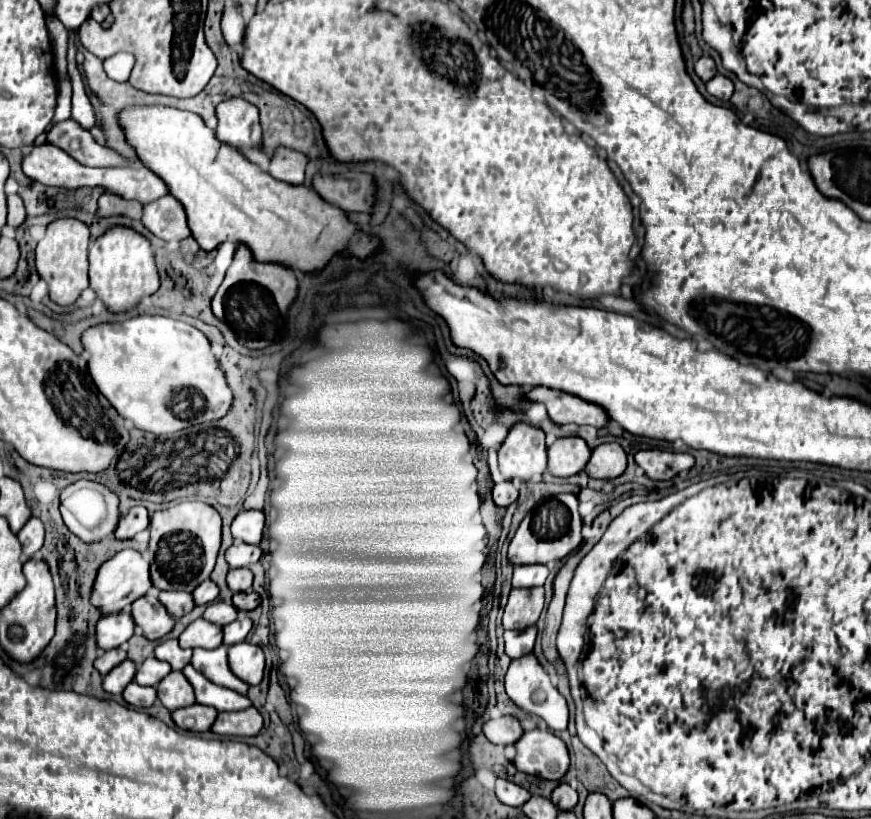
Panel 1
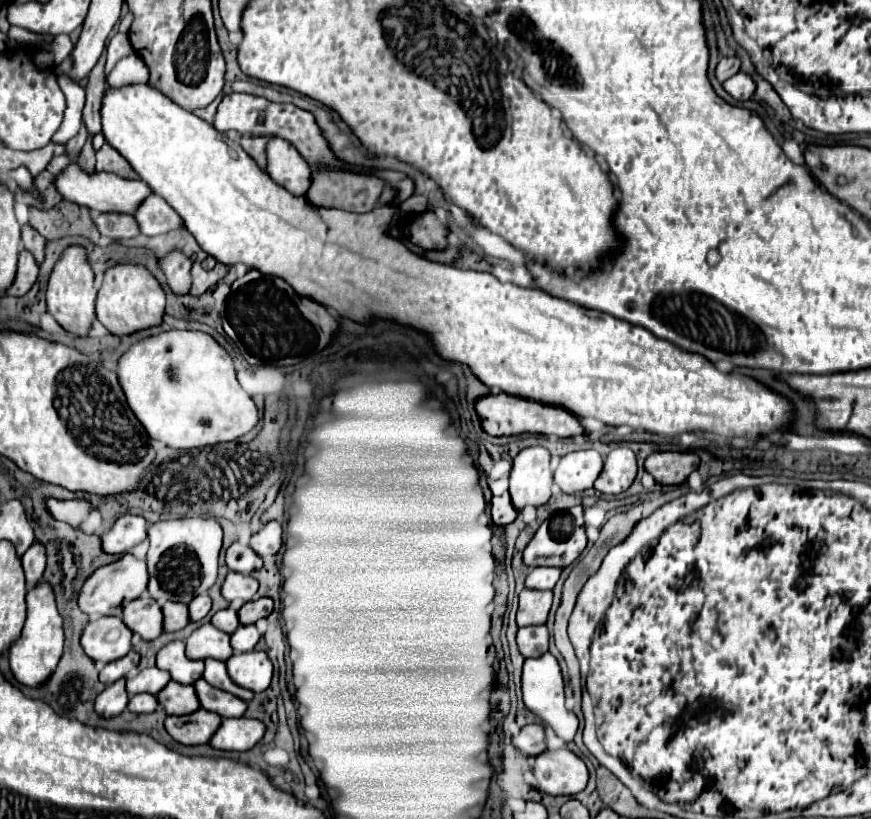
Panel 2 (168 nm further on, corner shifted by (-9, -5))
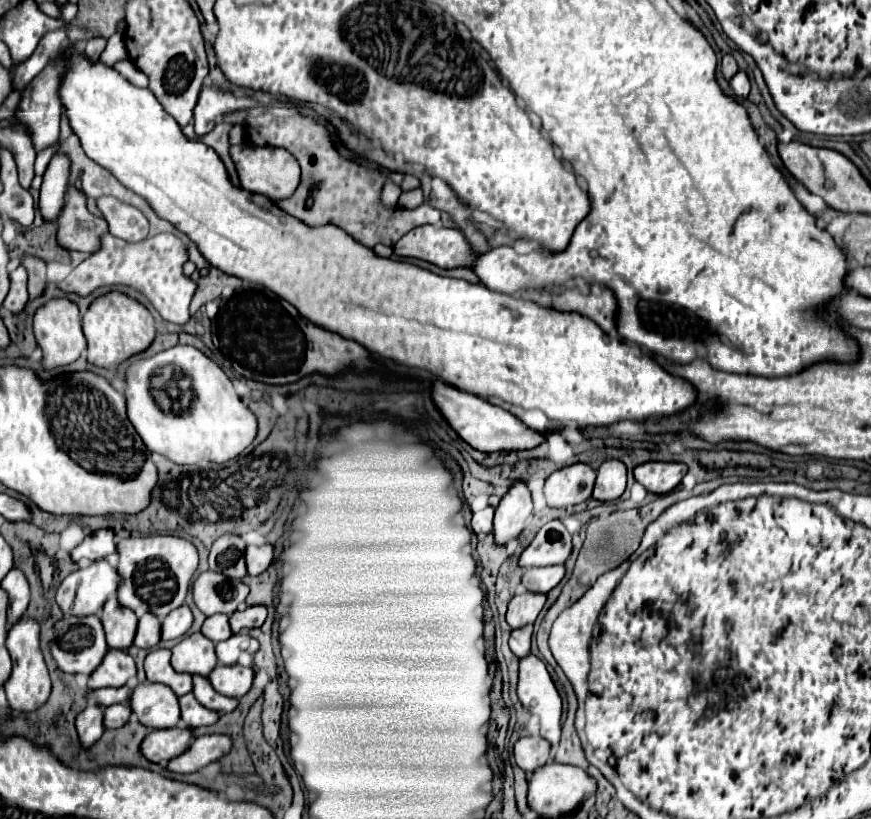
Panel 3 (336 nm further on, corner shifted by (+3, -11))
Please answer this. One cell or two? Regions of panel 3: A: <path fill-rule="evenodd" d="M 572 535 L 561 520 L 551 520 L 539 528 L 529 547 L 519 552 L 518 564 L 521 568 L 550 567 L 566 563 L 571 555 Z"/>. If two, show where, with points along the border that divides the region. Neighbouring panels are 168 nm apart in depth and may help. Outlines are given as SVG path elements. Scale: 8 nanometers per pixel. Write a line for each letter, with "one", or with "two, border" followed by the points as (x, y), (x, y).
A: one

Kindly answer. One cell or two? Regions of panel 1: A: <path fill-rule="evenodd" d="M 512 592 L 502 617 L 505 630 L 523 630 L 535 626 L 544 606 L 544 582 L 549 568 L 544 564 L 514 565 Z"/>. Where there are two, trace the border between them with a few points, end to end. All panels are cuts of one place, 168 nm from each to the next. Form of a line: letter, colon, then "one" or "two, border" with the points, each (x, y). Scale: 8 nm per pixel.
A: two, border (513, 587), (528, 587), (542, 587)

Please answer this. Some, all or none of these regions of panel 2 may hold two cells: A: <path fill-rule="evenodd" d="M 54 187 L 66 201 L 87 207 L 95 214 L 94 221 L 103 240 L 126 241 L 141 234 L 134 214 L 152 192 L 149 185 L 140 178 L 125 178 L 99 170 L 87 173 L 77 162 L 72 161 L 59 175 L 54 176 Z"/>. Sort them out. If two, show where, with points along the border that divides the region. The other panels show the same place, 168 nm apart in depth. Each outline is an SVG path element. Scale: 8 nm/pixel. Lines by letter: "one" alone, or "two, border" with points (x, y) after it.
A: two, border (95, 215), (106, 211), (133, 215)

